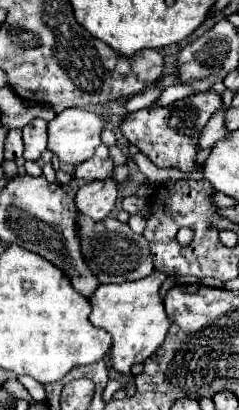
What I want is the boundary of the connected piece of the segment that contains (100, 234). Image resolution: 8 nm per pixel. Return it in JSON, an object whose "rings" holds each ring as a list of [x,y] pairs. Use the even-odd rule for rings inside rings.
{"rings":[[[78,214],[76,228],[78,228],[82,256],[84,256],[86,264],[90,266],[90,270],[96,274],[98,282],[108,284],[108,282],[140,280],[140,278],[146,278],[154,270],[152,256],[150,256],[150,242],[142,234],[132,232],[128,224],[124,224],[116,218],[92,222],[84,214]]]}

